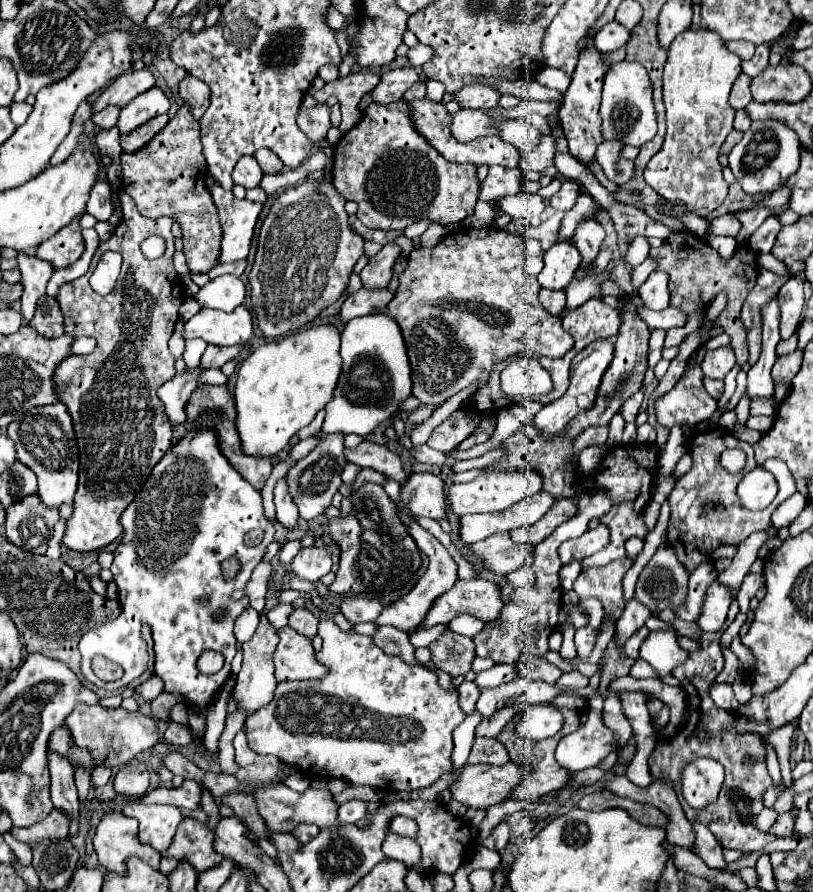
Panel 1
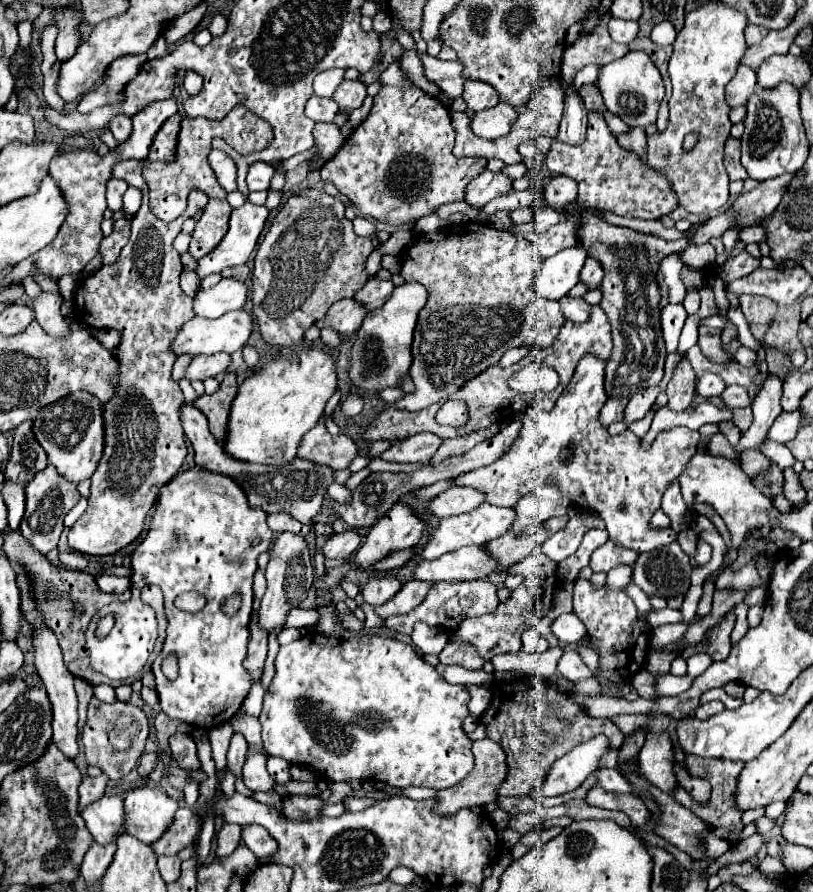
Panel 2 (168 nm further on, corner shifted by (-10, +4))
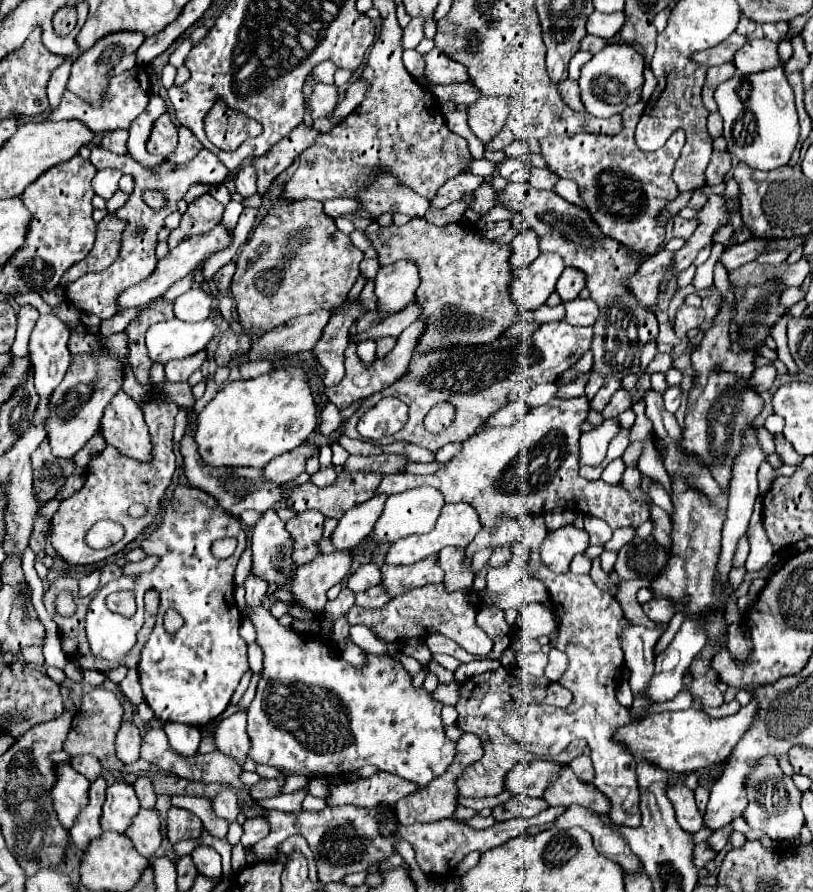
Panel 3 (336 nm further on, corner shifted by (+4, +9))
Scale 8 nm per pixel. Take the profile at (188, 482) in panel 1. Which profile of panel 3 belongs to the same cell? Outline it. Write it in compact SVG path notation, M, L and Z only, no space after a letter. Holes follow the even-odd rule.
M179 484L173 490L171 504L163 512L161 524L149 534L149 538L143 538L139 542L139 548L143 548L147 556L157 556L159 562L151 572L141 572L135 578L119 578L115 582L109 582L93 596L87 616L85 616L85 632L87 632L89 648L101 660L119 662L121 658L125 658L129 654L129 650L133 648L135 636L141 626L141 596L149 588L157 590L161 594L157 626L153 628L147 644L143 646L141 662L139 662L139 678L141 678L145 702L151 706L151 710L155 714L167 716L165 718L167 722L181 722L181 724L201 728L209 722L213 722L229 706L229 700L231 700L241 676L249 668L247 666L247 644L239 636L241 614L239 614L235 598L233 598L233 590L235 590L233 572L235 572L239 556L245 550L245 532L241 528L241 520L233 518L233 514L225 514L225 510L221 510L221 506L217 506L217 500L211 494L205 494L203 490L197 490L193 486ZM213 532L215 532L215 540L227 538L227 536L235 536L239 540L233 556L229 556L225 560L219 560L213 556L213 552L211 552L211 544L215 542L211 538ZM113 590L133 590L135 592L135 602L137 602L135 616L125 618L121 614L109 612L105 608L105 596L111 594ZM167 608L175 608L181 614L181 618L185 620L183 628L179 628L175 634L167 634L163 628L163 614L167 612Z

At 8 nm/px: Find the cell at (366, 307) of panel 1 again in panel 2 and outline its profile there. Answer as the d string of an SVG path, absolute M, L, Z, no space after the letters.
M341 299L341 301L333 303L329 307L327 315L323 319L319 319L315 325L319 329L331 327L339 335L353 335L361 327L363 317L365 317L363 307L359 307L359 303L355 303L355 299Z

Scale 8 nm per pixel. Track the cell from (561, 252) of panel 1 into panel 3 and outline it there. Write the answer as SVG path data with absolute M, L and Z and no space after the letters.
M539 254L539 258L535 258L529 266L513 272L513 302L527 310L535 310L545 304L549 294L555 290L563 268L565 264L561 262L559 254Z

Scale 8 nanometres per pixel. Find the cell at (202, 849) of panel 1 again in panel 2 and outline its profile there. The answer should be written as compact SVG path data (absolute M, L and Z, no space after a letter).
M179 807L175 811L175 819L167 827L167 831L155 843L151 843L151 849L155 851L155 855L179 853L185 845L193 845L195 835L199 833L199 823L201 821L193 809Z

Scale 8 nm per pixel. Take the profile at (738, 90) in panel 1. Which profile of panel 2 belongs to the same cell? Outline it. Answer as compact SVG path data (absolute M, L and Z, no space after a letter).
M741 65L735 73L735 77L731 79L731 83L727 83L725 87L725 99L729 103L729 107L739 107L745 105L747 97L753 95L757 85L757 75L751 67Z

